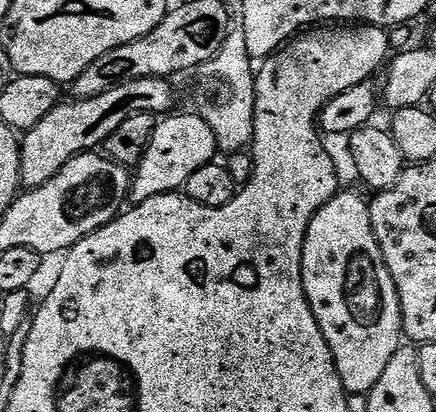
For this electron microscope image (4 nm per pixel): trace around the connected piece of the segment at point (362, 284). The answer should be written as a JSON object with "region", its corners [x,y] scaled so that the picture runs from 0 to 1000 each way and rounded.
{"region":[[[814,461],[775,464],[759,490],[743,495],[722,529],[713,529],[713,549],[695,587],[690,663],[704,733],[722,762],[722,782],[732,782],[732,801],[741,801],[741,820],[750,820],[750,840],[759,840],[768,898],[778,898],[794,954],[833,961],[851,949],[869,917],[878,917],[878,898],[888,898],[906,850],[924,842],[924,799],[915,714],[851,549],[846,485],[805,464]]]}

